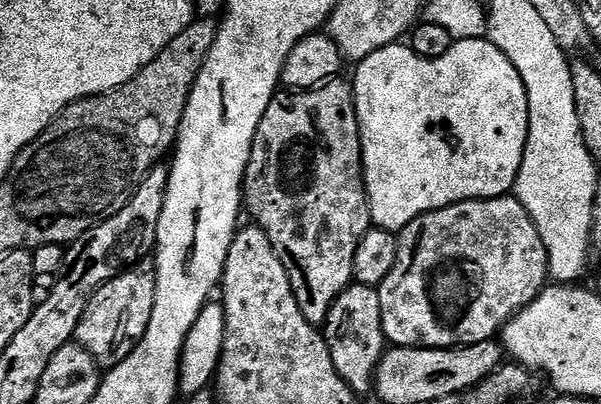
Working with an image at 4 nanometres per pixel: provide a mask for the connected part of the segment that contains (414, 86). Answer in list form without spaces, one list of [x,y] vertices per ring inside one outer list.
[[[476,37],[466,41],[454,41],[451,51],[439,59],[423,59],[415,55],[408,44],[388,45],[363,59],[356,66],[357,74],[351,77],[353,86],[353,102],[357,112],[357,122],[361,132],[361,166],[365,172],[365,190],[369,196],[369,219],[376,228],[400,231],[412,223],[416,217],[454,205],[460,201],[478,201],[488,197],[504,197],[516,186],[519,167],[523,163],[523,155],[527,147],[529,134],[529,104],[527,91],[523,87],[523,79],[519,71],[507,59],[501,45],[492,45],[489,39]]]

